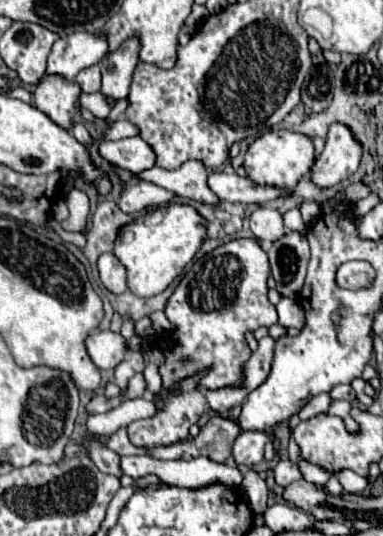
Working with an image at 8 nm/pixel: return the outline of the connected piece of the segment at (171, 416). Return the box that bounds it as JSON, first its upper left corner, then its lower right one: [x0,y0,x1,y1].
[126,374,208,446]

